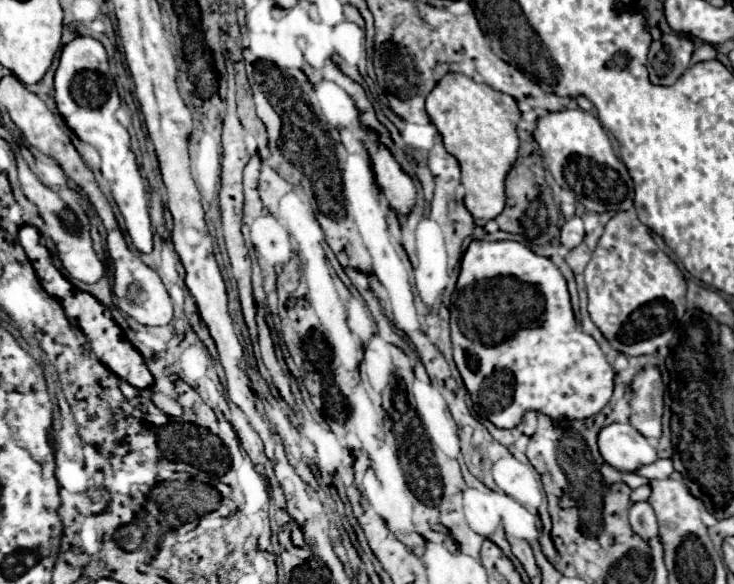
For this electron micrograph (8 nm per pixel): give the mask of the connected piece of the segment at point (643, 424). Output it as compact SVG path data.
M655 367L635 375L631 395L631 417L629 423L647 439L657 441L661 437L661 415L663 415L663 383Z

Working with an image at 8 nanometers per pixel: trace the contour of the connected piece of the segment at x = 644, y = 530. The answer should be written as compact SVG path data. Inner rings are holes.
M635 503L629 509L629 523L643 541L649 541L657 535L657 519L649 503Z

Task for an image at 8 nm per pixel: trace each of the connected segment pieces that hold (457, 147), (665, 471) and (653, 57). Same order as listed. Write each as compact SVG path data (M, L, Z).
M447 73L427 95L425 111L443 137L445 149L461 167L461 183L467 191L463 203L467 211L473 215L475 225L485 225L505 207L505 177L517 159L517 123L521 111L515 99L489 85L479 85L463 73Z
M657 459L651 465L639 467L635 473L641 477L647 477L647 479L667 479L673 473L673 465L669 459Z
M669 33L661 41L651 43L647 55L649 81L653 85L673 85L689 67L693 43L685 35Z

